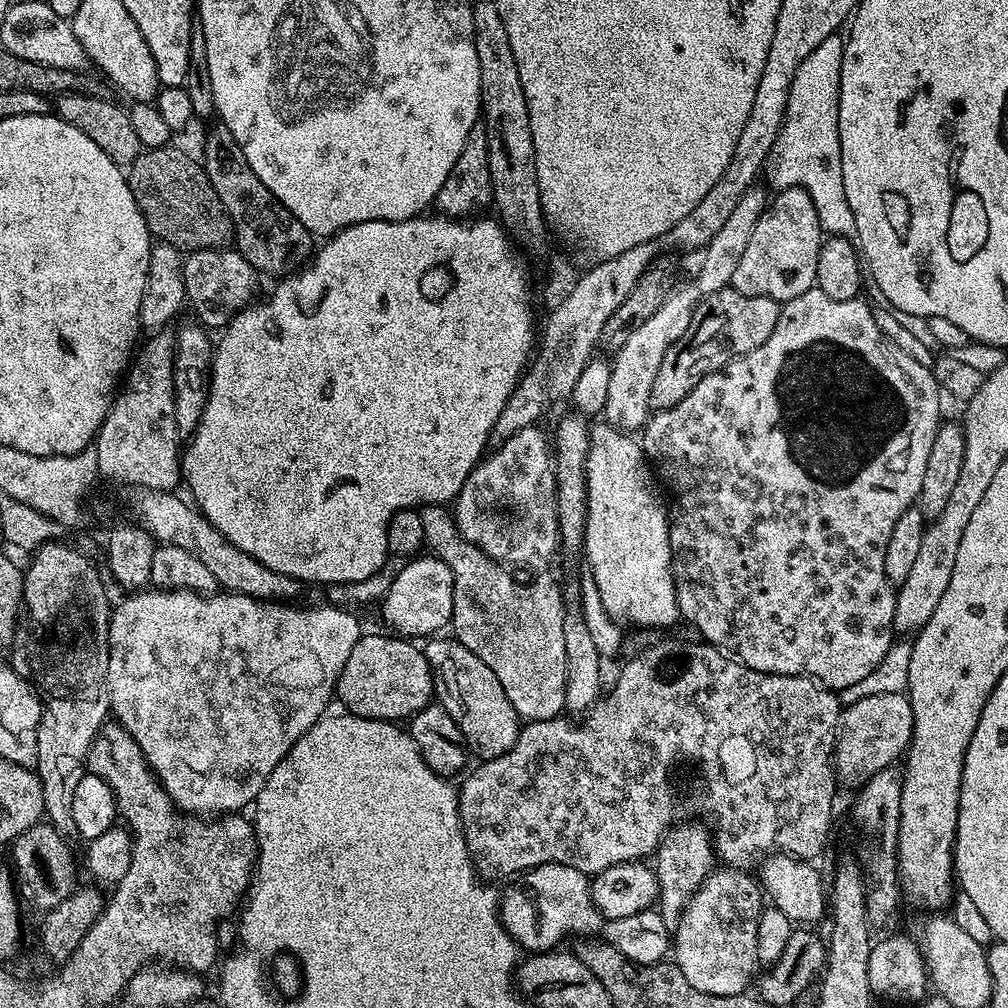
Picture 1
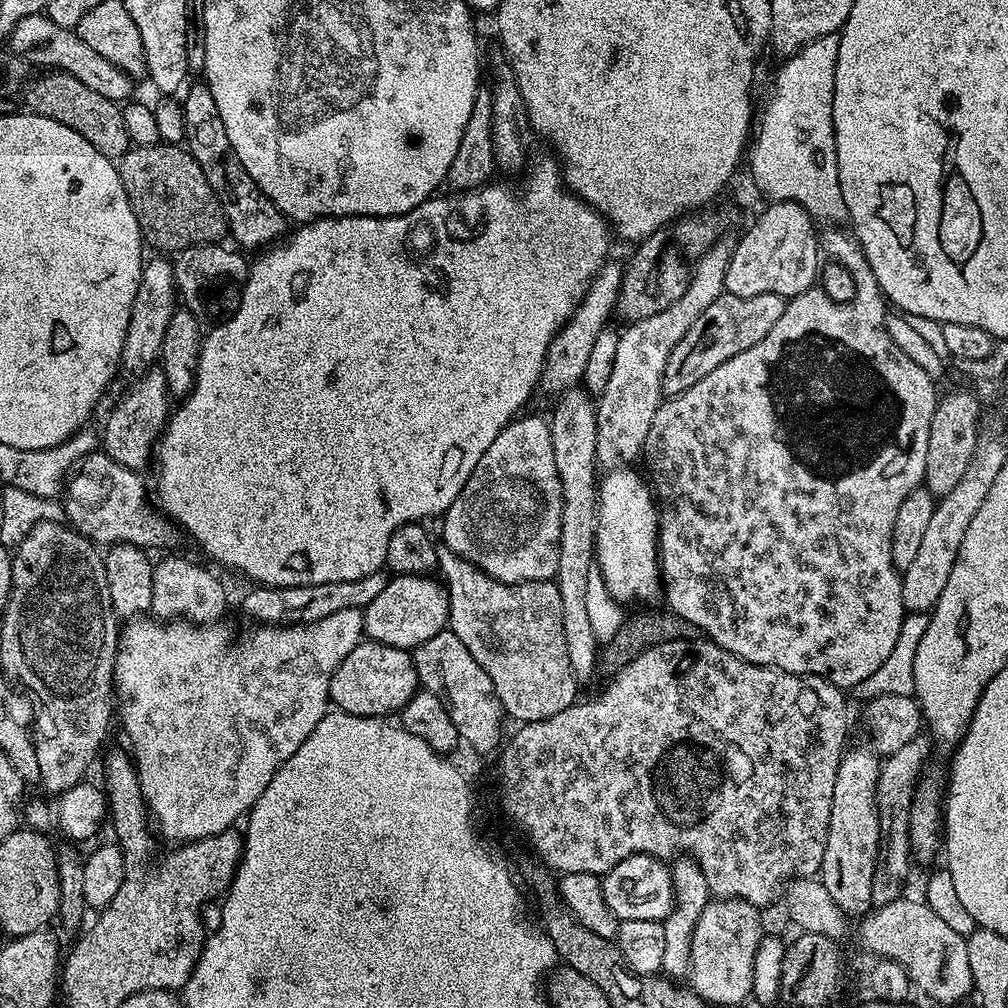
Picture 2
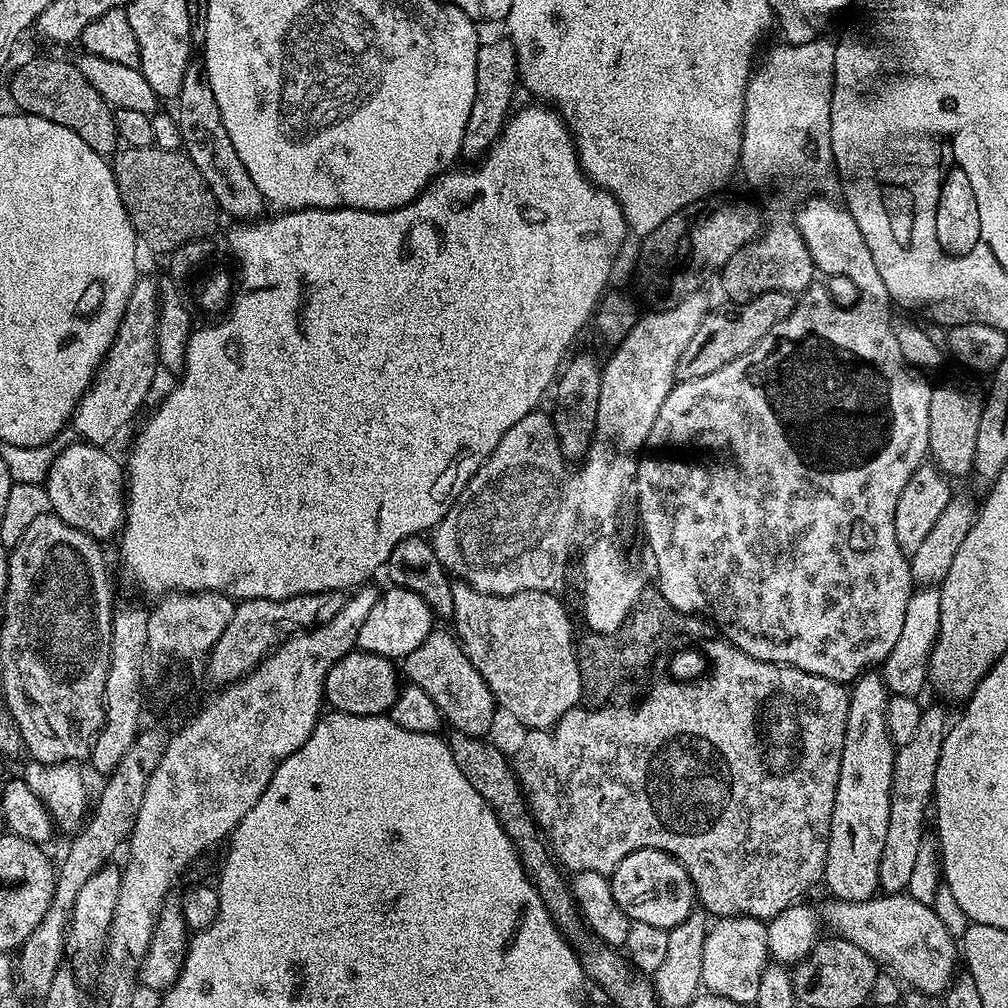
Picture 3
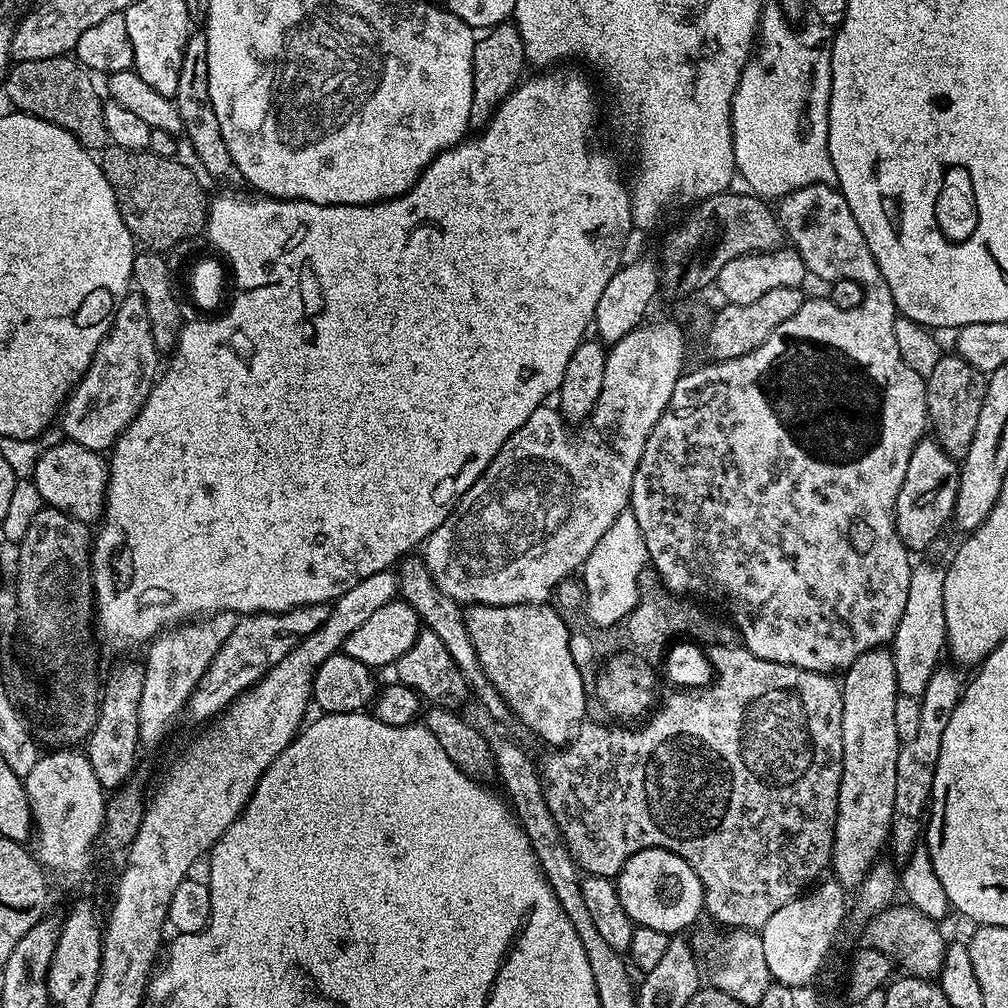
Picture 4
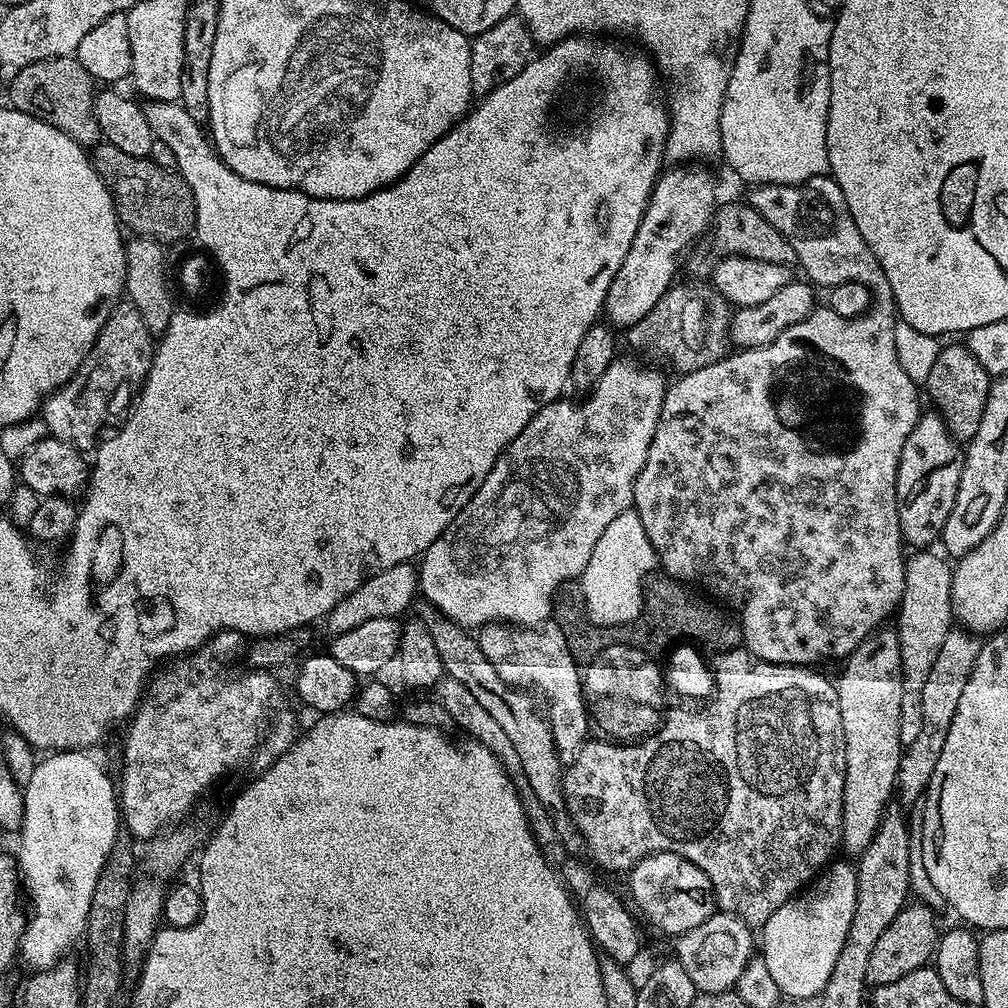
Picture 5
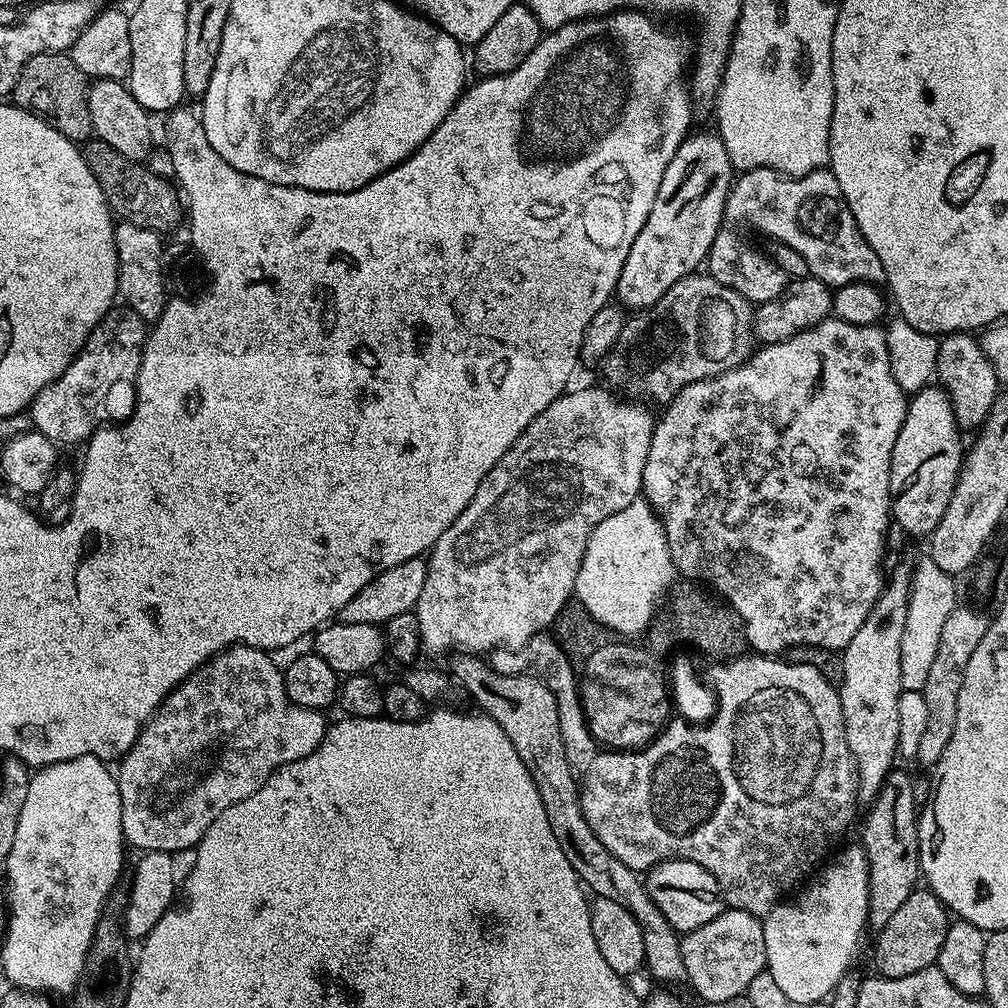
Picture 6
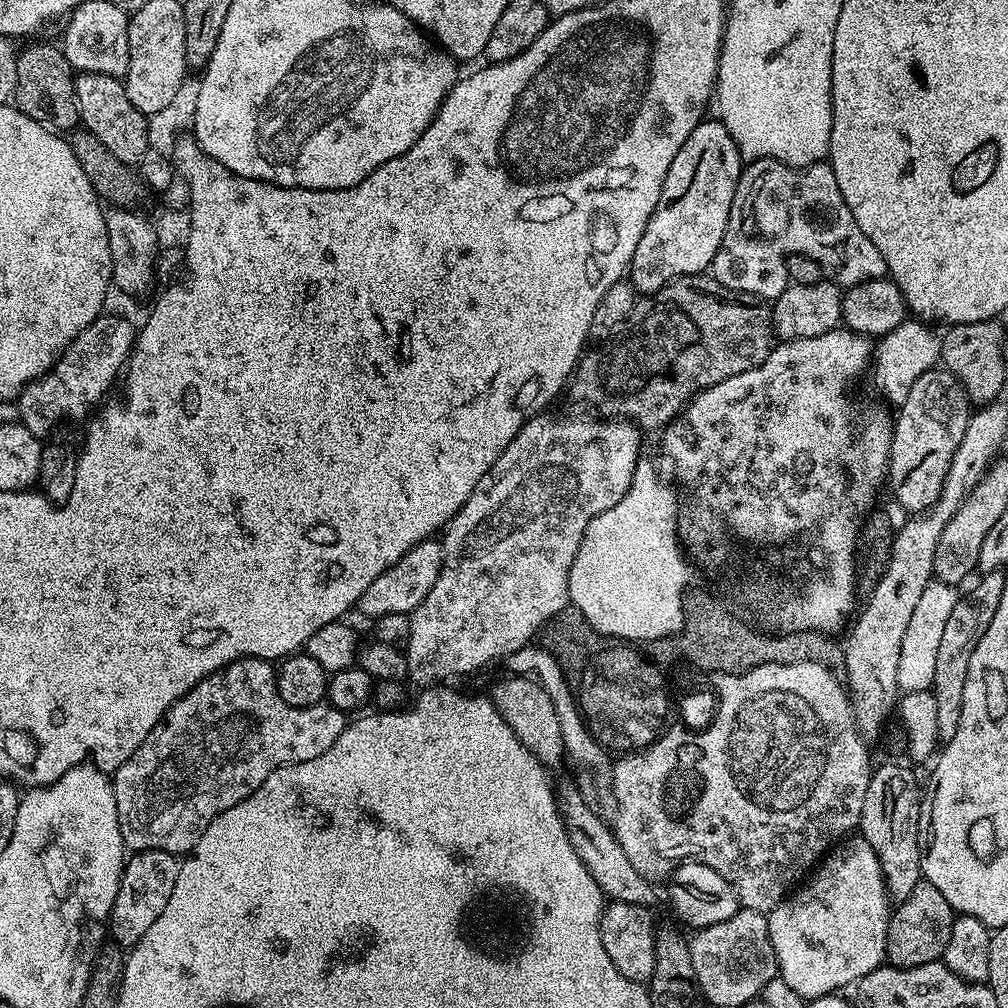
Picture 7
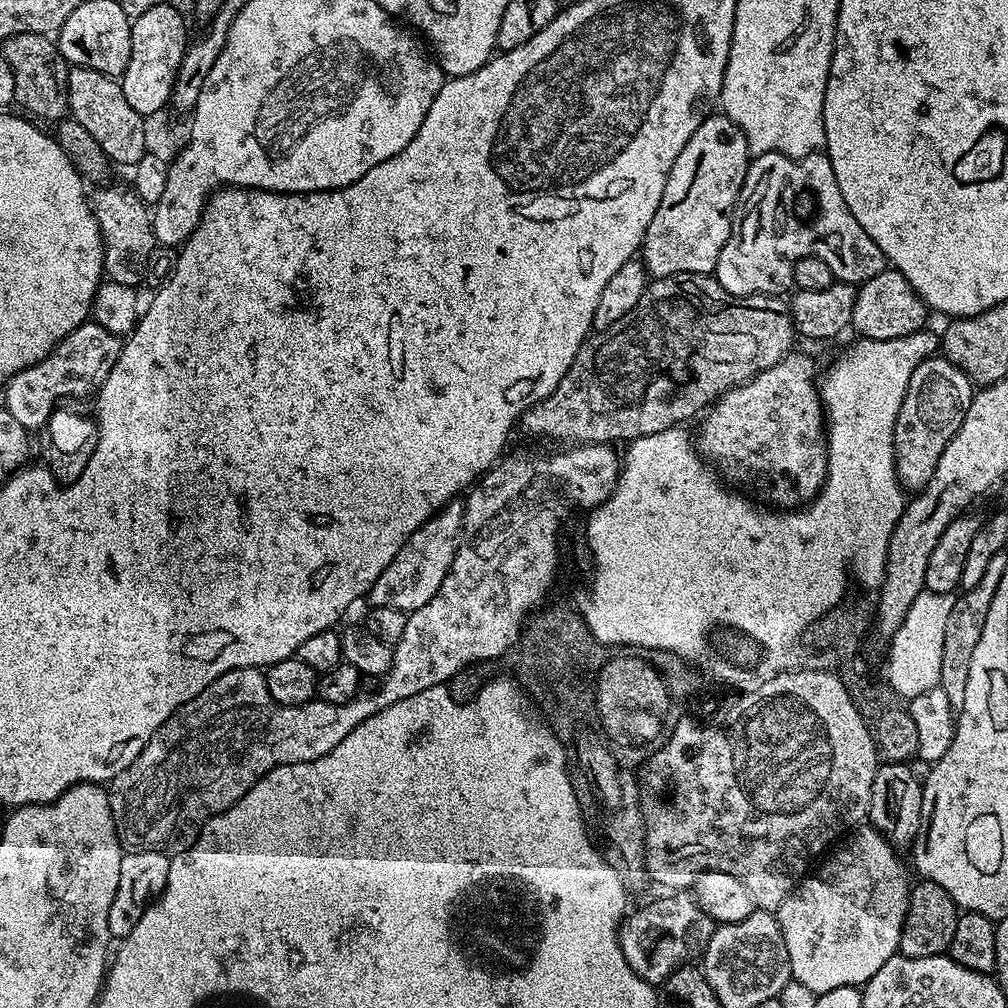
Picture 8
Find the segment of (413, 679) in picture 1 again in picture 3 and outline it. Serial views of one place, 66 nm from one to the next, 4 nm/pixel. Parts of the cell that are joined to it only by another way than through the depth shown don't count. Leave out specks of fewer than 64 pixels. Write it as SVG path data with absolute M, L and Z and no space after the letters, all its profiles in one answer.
M353 650L344 655L326 674L324 699L329 705L332 703L331 707L335 711L345 712L348 716L383 716L391 713L401 687L402 680L393 661L378 654Z

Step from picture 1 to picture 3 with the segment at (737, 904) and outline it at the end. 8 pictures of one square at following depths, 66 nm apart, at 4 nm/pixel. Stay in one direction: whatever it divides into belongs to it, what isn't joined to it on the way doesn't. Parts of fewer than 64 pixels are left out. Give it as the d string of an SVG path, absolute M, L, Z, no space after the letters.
M722 916L715 923L704 938L700 983L722 998L730 998L742 1006L755 1005L762 970L770 963L767 923L752 916Z

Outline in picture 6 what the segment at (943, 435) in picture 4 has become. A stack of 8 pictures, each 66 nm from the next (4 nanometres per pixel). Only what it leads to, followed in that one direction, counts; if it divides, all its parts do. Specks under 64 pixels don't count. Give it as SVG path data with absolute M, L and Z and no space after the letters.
M949 332L940 340L935 379L948 393L954 406L954 418L961 430L979 429L1002 392L994 366L990 366L990 358L982 350L979 339L966 332Z

